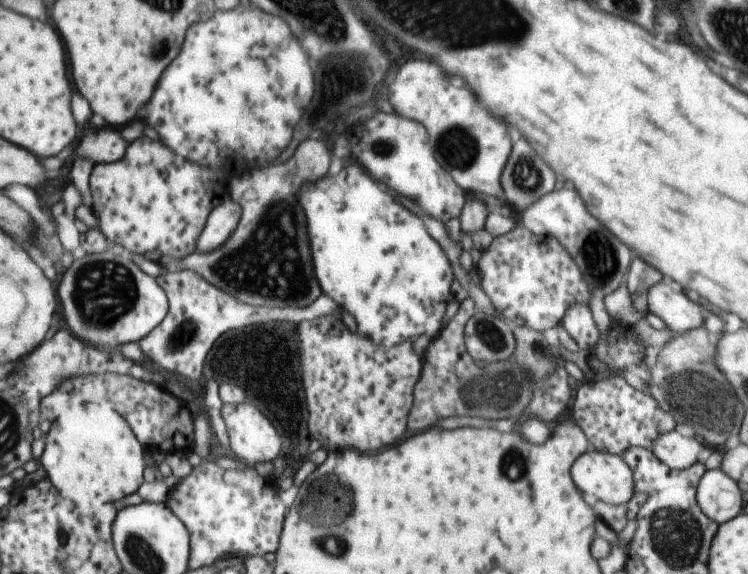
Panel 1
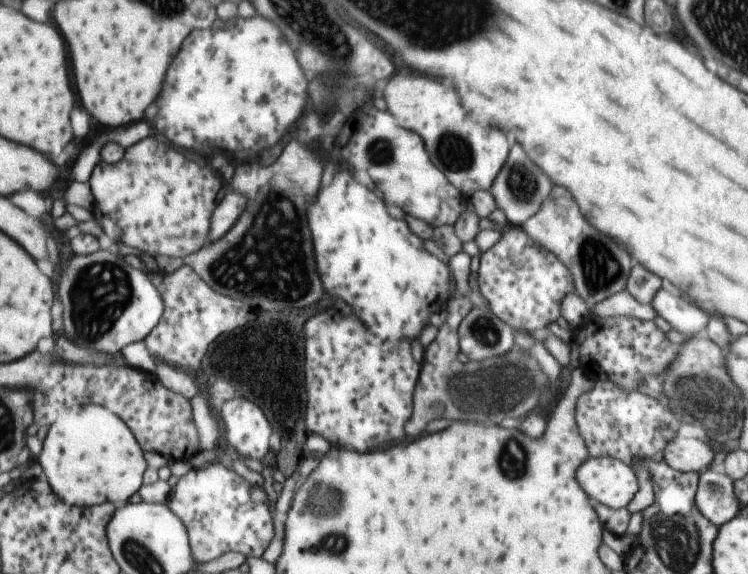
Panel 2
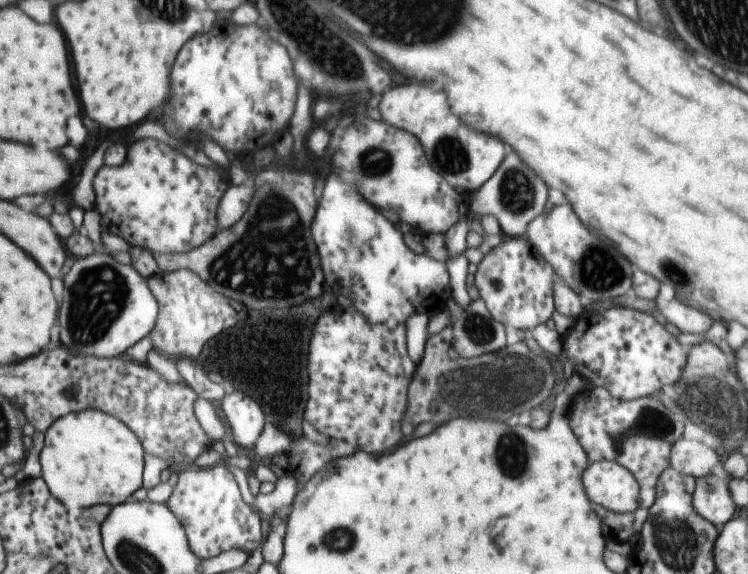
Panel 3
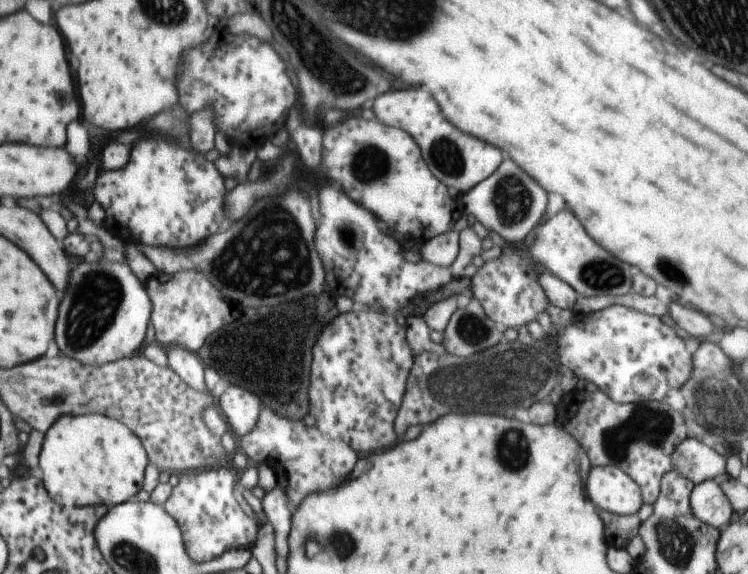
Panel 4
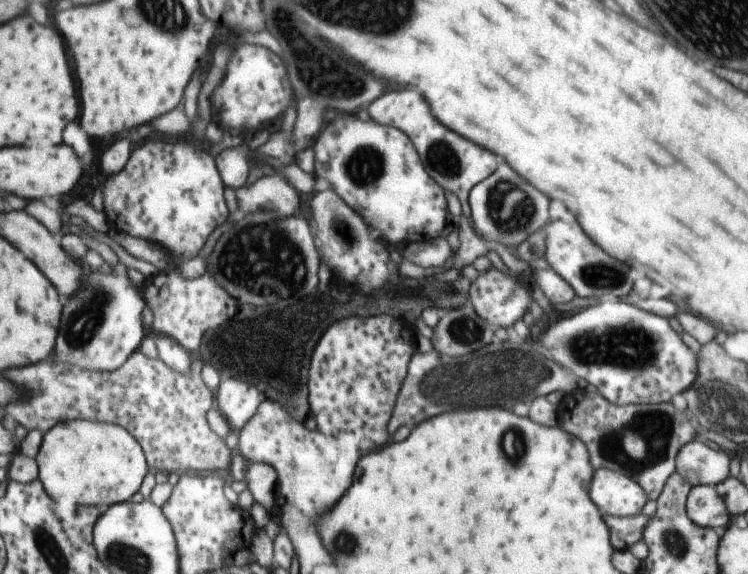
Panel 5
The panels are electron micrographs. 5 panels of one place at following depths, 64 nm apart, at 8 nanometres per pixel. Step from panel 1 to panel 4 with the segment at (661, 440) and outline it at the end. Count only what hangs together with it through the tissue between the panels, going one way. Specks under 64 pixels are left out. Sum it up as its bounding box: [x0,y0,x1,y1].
[671,439,726,484]

